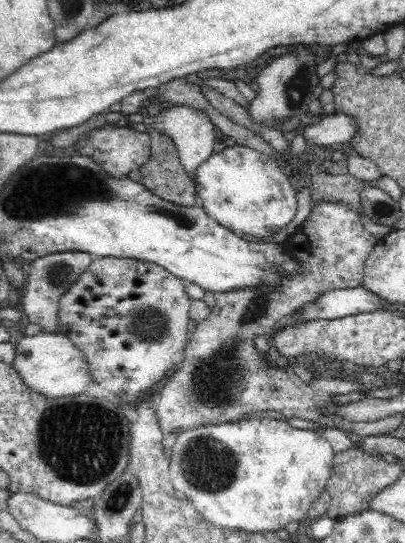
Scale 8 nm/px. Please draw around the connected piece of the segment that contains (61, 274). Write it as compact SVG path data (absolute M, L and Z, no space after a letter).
M66 251L48 254L31 261L30 271L27 272L26 283L23 286L24 295L18 307L23 321L40 327L43 334L59 333L59 301L60 298L75 284L81 273L84 273L94 258L89 253Z

